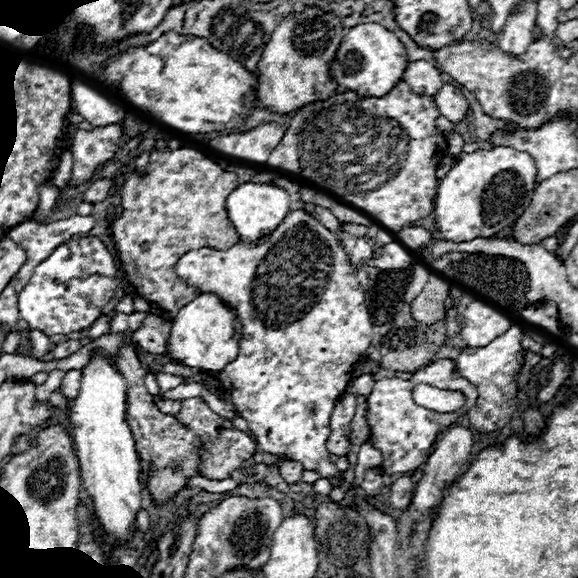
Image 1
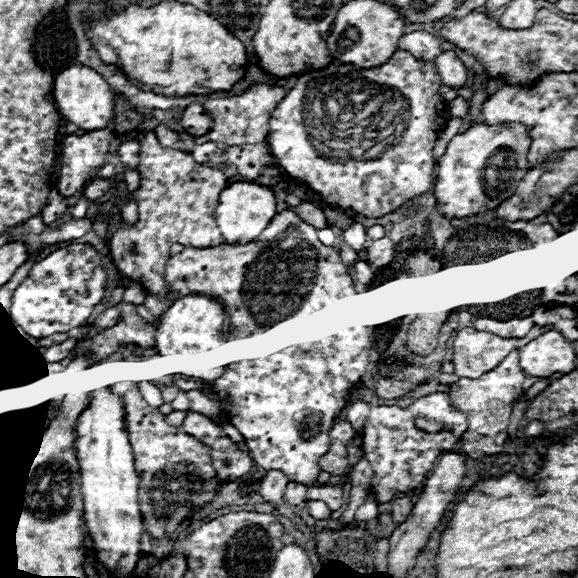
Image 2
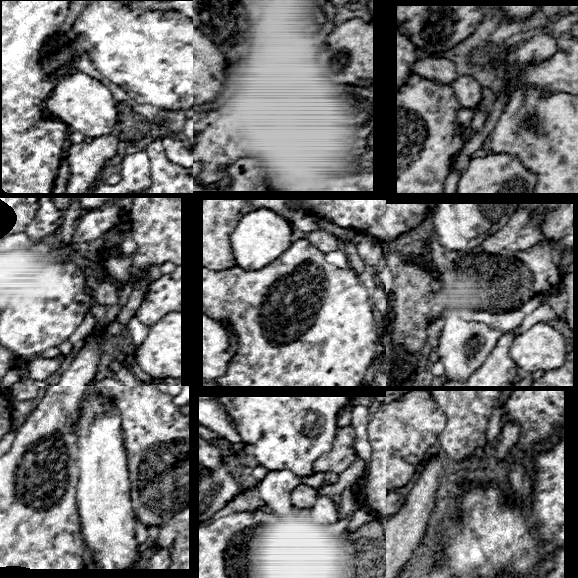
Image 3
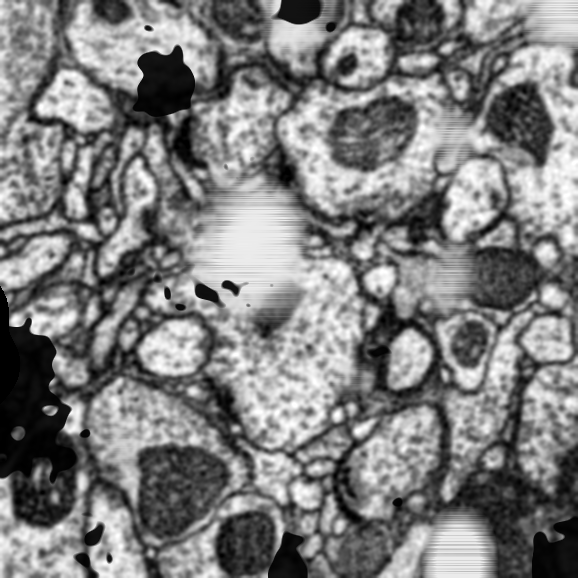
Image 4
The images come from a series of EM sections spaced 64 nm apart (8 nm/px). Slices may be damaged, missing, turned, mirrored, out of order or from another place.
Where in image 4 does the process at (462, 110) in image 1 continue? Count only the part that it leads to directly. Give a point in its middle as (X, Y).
(461, 85)

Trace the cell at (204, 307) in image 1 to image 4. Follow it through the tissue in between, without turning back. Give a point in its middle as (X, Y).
(179, 347)

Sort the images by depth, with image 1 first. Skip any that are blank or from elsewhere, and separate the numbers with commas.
1, 2, 3, 4

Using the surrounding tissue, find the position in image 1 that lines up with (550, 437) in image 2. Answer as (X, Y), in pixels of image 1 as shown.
(556, 410)

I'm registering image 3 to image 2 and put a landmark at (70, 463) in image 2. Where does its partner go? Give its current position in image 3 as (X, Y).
(64, 446)

